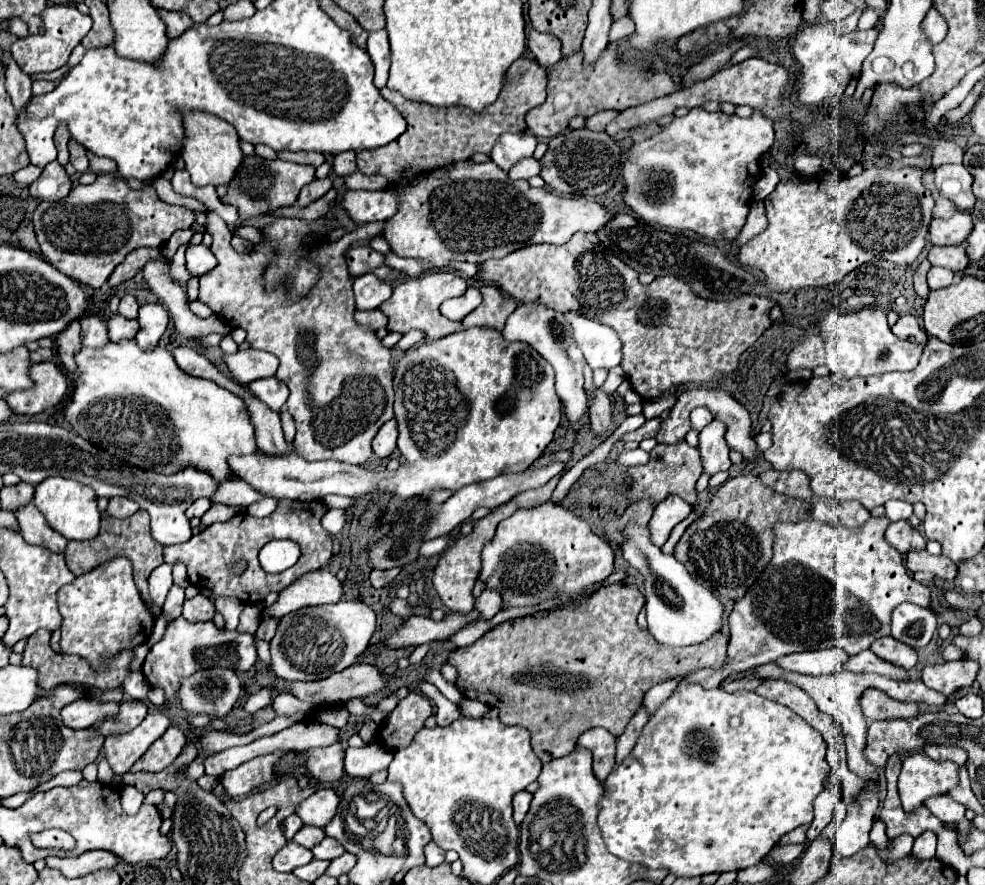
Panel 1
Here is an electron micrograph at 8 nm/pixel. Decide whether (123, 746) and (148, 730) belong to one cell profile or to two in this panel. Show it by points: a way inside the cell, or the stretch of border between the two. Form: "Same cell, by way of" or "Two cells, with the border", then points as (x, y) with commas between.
Same cell, by way of (140, 737)

